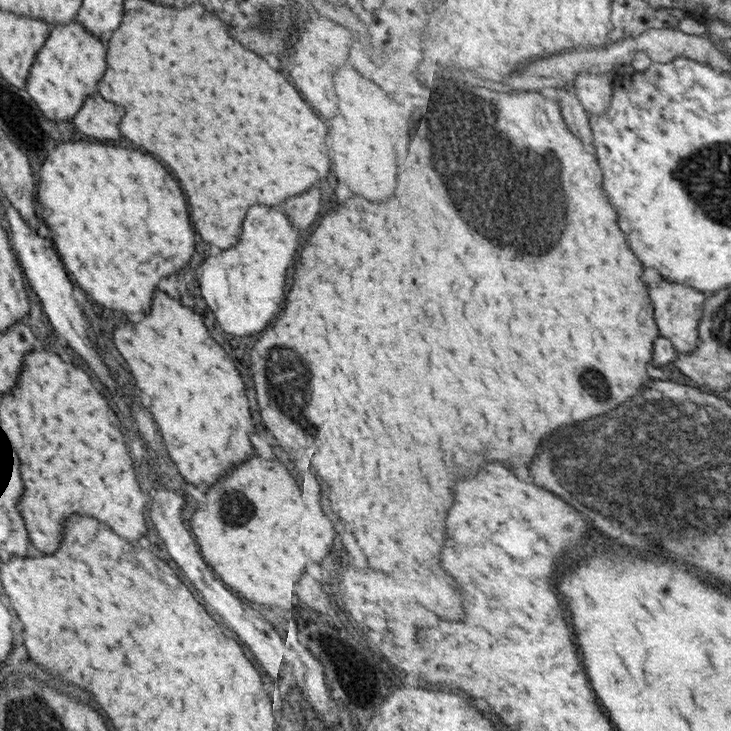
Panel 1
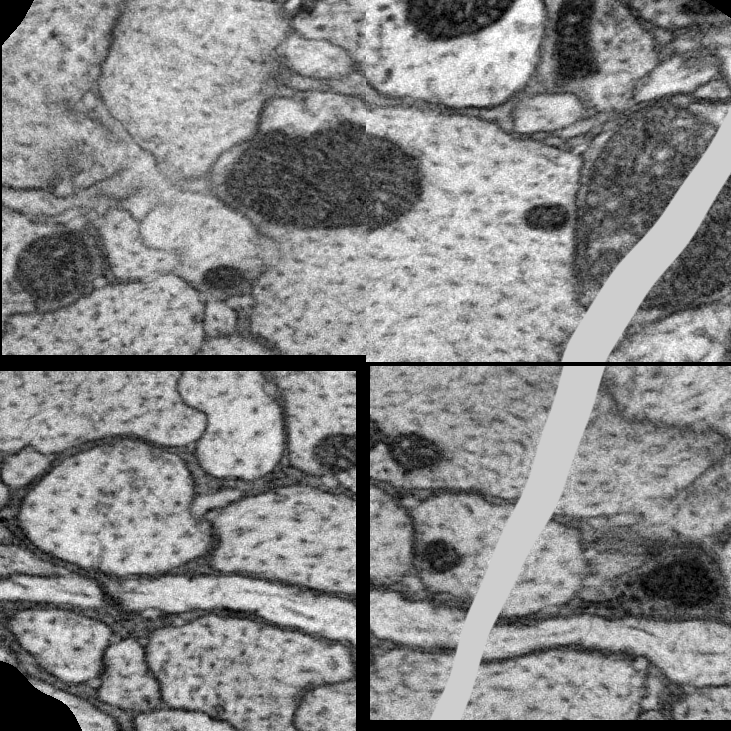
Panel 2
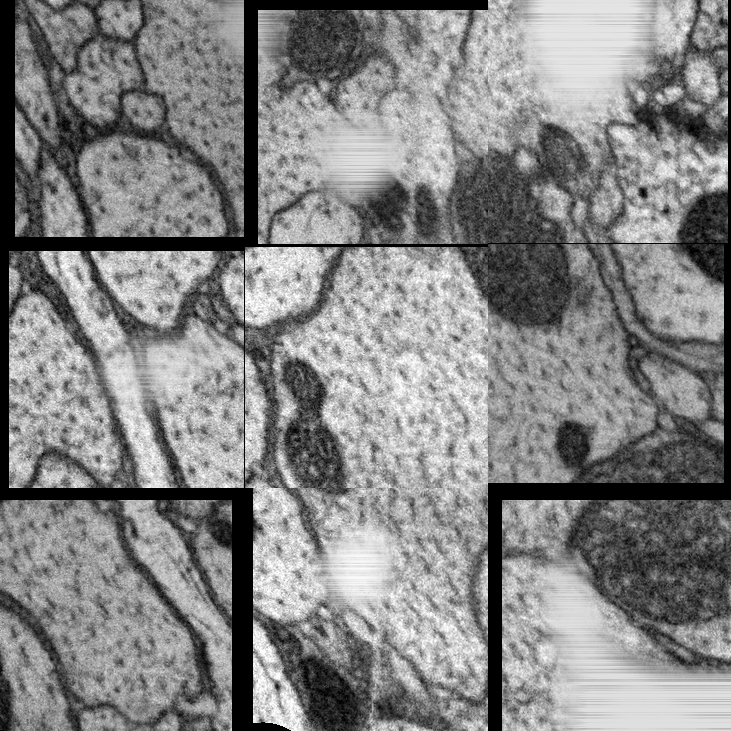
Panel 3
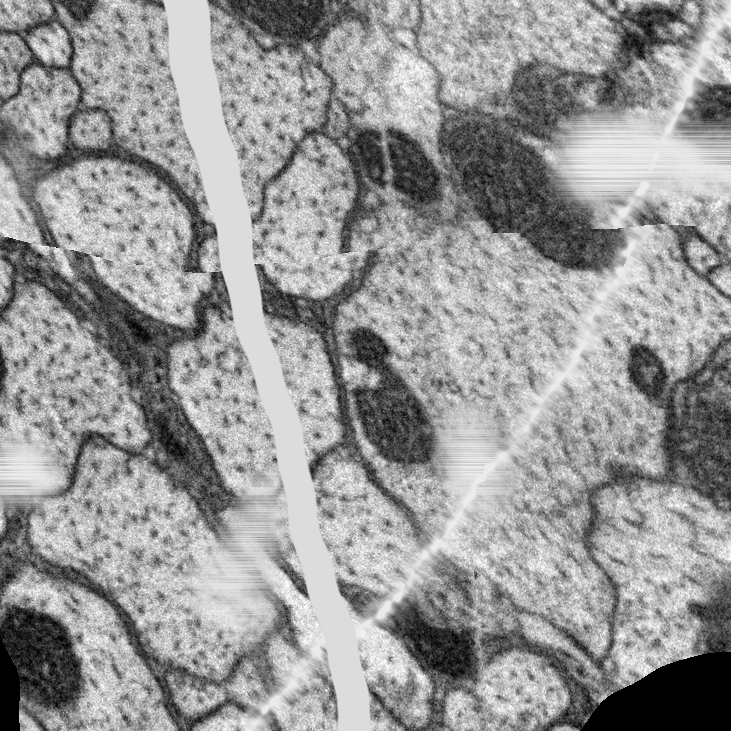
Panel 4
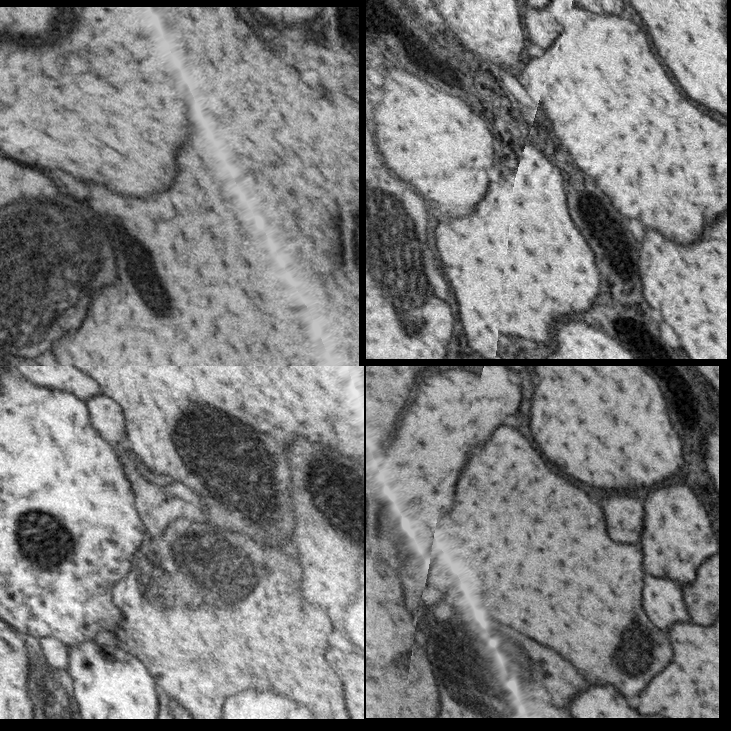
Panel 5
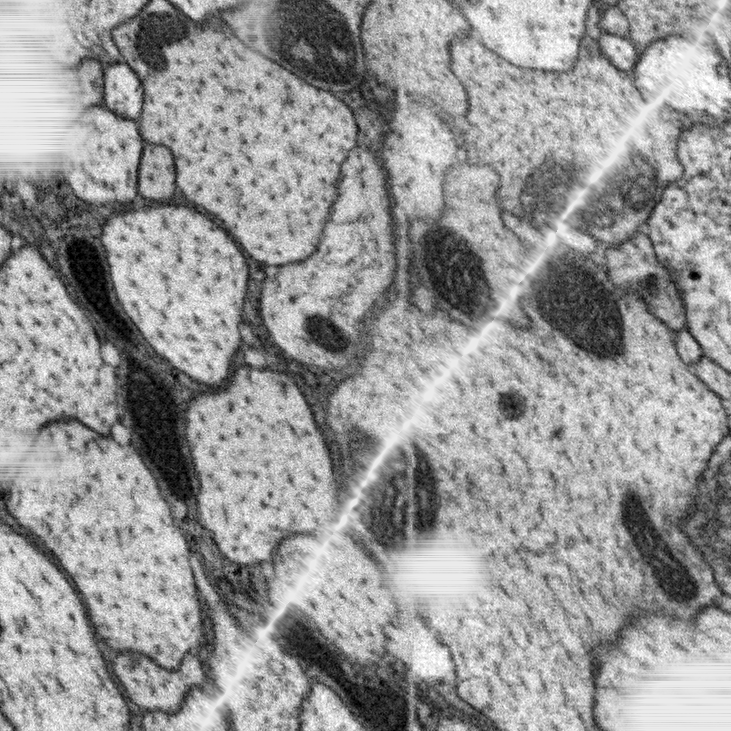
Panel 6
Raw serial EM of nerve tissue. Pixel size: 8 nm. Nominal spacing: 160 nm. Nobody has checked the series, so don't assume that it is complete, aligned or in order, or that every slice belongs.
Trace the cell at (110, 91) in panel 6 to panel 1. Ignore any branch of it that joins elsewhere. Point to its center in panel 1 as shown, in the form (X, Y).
(100, 12)

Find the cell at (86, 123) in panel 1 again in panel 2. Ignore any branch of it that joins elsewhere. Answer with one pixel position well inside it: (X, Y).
(16, 470)

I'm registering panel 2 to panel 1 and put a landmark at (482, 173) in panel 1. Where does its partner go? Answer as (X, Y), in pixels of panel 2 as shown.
(295, 189)

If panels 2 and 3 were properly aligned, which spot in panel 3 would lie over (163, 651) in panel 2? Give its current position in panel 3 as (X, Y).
(33, 329)

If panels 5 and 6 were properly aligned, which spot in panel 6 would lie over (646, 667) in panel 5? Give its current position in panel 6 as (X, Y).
(139, 11)

